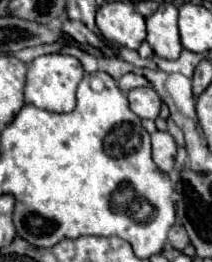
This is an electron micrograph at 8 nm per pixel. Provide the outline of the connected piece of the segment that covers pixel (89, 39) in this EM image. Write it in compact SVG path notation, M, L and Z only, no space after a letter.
M65 19L63 25L61 25L61 31L65 31L67 35L71 35L75 41L79 43L89 43L89 45L101 45L99 43L99 37L93 35L81 21L71 21L71 19Z

